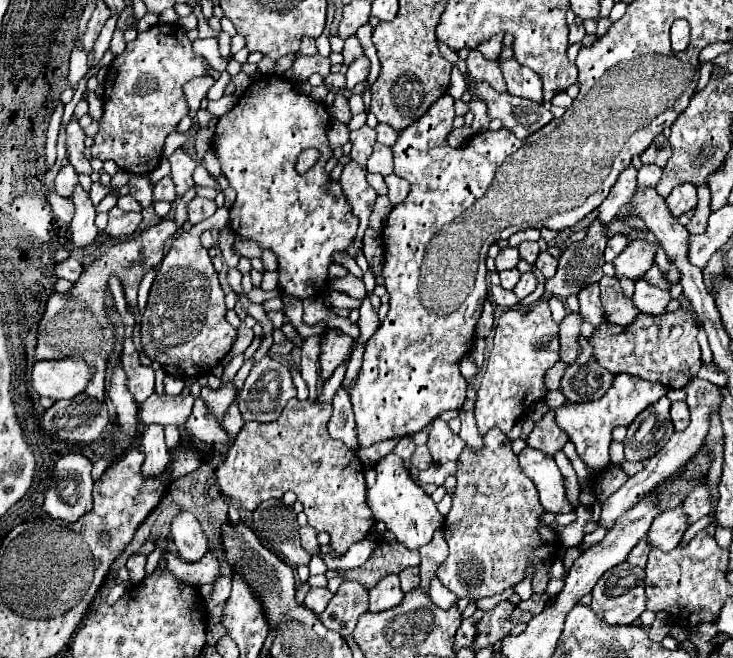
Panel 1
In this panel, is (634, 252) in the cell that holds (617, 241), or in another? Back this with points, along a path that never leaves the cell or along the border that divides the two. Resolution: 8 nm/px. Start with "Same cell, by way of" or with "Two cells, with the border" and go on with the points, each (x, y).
Two cells, with the border (612, 263), (625, 250), (625, 247), (627, 247), (627, 245), (630, 243), (630, 240)

